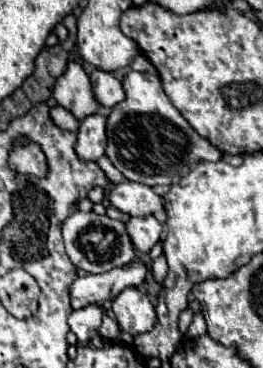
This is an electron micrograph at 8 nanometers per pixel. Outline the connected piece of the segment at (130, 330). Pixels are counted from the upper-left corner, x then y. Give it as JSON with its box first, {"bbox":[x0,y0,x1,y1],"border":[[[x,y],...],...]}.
{"bbox":[112,287,156,337],"border":[[[136,287],[124,289],[112,303],[112,311],[116,315],[116,321],[122,331],[126,331],[132,337],[138,337],[142,333],[152,331],[156,325],[156,309],[150,303],[150,299],[140,293]]]}

